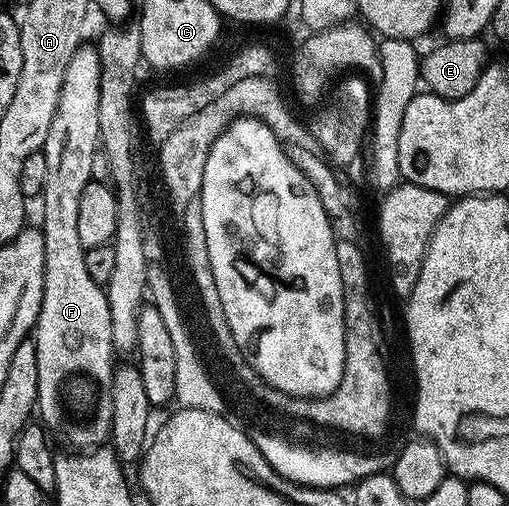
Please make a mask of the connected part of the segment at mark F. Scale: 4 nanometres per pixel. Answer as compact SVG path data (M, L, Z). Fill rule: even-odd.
M83 43L78 46L78 50L72 55L72 59L68 59L68 67L64 71L64 83L60 91L60 99L56 107L56 115L52 119L52 127L48 127L48 135L46 141L42 145L40 152L44 155L44 163L46 164L46 182L42 185L40 194L40 202L42 201L42 222L40 228L44 235L44 255L46 262L44 263L44 291L43 301L40 307L38 321L34 324L32 330L32 340L36 347L36 379L38 380L38 399L36 402L36 413L40 418L41 424L55 438L58 437L64 444L70 445L74 451L89 451L105 446L110 440L110 428L112 427L112 379L114 378L114 366L116 364L116 350L112 343L112 323L110 322L110 308L108 307L108 299L103 286L96 284L92 279L92 275L88 275L88 263L86 262L86 246L80 243L80 227L76 223L80 220L80 191L84 191L84 187L91 181L92 175L92 159L99 156L100 153L100 123L98 122L98 112L100 111L100 55L97 48L93 44Z

